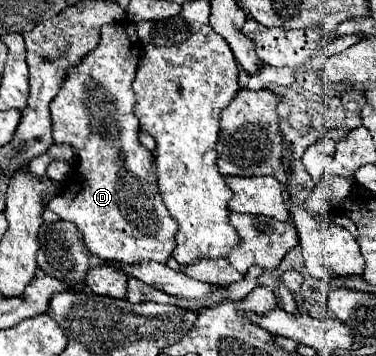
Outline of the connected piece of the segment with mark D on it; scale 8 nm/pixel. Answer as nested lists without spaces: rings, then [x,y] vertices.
[[[128,21],[128,23],[118,23],[118,25],[106,25],[102,29],[102,37],[100,37],[100,45],[90,51],[84,61],[80,65],[76,65],[76,69],[70,69],[68,71],[68,77],[64,79],[58,95],[52,99],[50,103],[50,119],[52,119],[52,139],[54,143],[70,143],[76,153],[78,153],[78,167],[76,167],[76,173],[70,181],[68,181],[68,191],[62,191],[62,195],[58,195],[56,199],[52,199],[48,203],[48,209],[52,209],[54,213],[58,213],[60,219],[64,221],[72,221],[78,231],[84,235],[84,243],[88,247],[88,251],[92,255],[96,255],[98,259],[116,259],[116,261],[122,261],[122,263],[140,263],[140,261],[158,261],[158,263],[166,263],[166,259],[170,257],[170,253],[174,251],[174,235],[178,231],[178,223],[176,219],[168,213],[162,197],[160,197],[160,189],[158,189],[158,181],[156,181],[156,163],[154,163],[154,155],[152,151],[148,151],[140,141],[138,141],[138,119],[134,115],[134,91],[132,91],[132,81],[136,77],[136,65],[138,65],[138,59],[142,55],[142,49],[140,49],[140,39],[136,35],[136,27]]]

